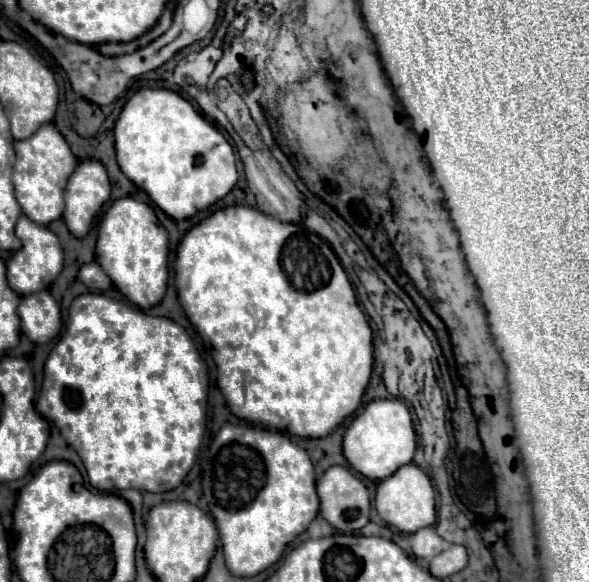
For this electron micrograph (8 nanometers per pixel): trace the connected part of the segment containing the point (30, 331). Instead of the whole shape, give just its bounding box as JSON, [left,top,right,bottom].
[19,290,62,344]

